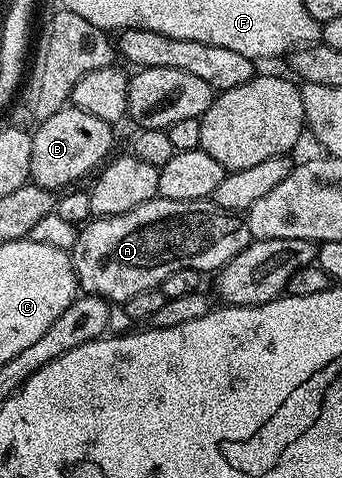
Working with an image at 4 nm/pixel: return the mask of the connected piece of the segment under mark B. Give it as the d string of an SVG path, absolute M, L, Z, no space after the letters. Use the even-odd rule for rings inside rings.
M66 105L62 111L55 113L55 117L40 120L36 127L37 131L32 132L29 178L39 187L68 188L72 179L104 164L110 154L108 151L113 147L114 128L107 121L99 121L99 117L72 105Z

